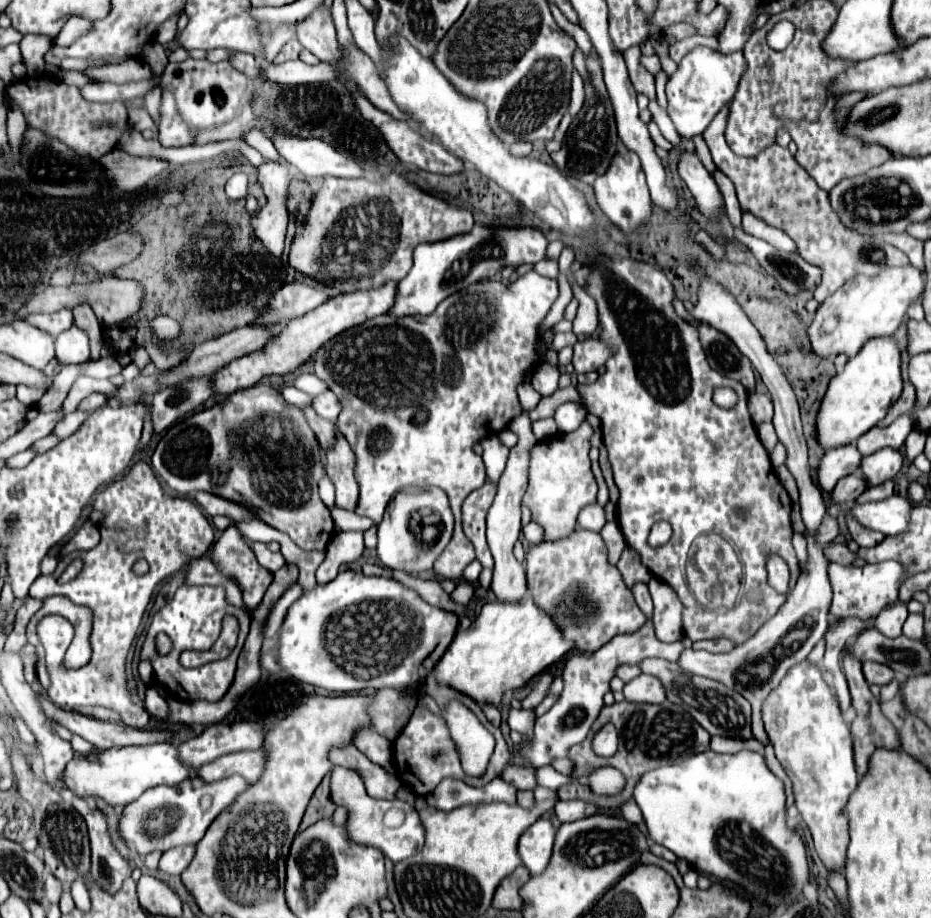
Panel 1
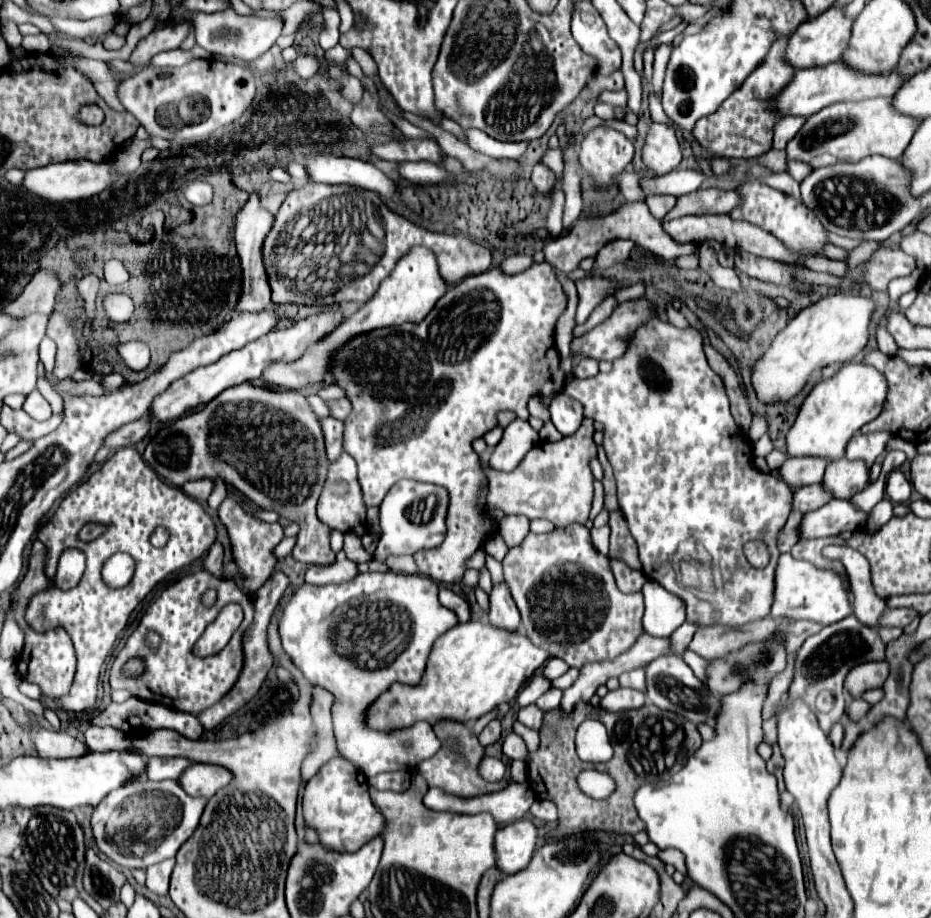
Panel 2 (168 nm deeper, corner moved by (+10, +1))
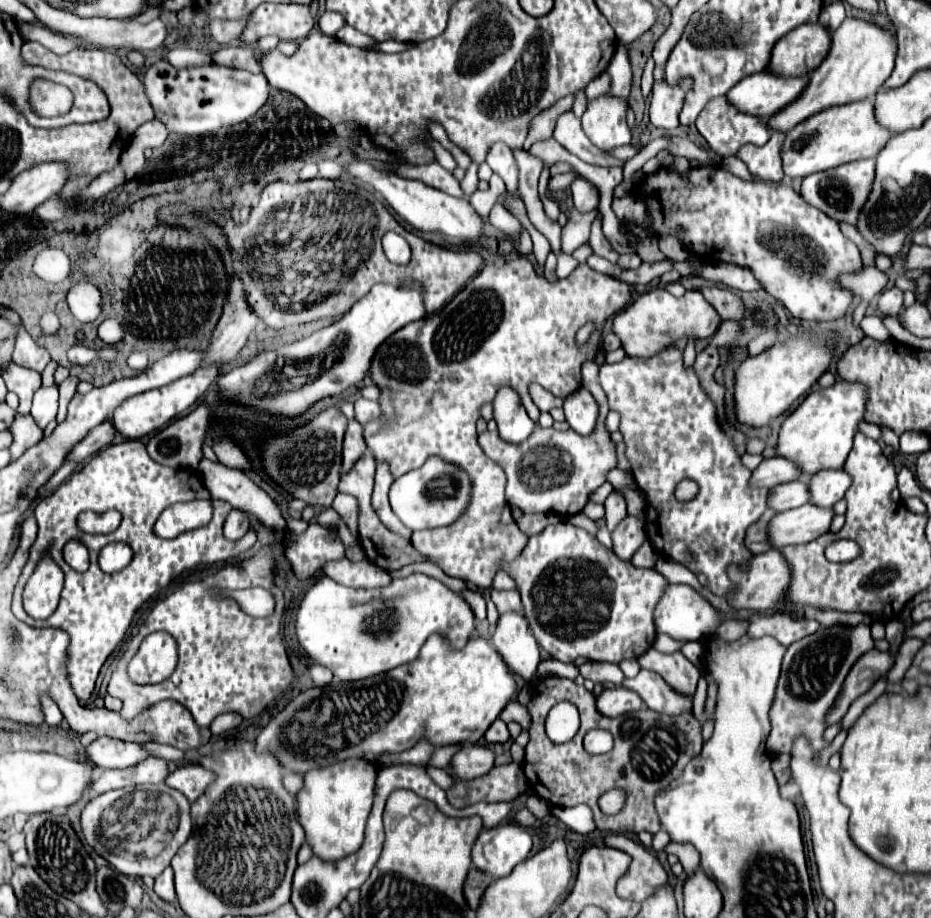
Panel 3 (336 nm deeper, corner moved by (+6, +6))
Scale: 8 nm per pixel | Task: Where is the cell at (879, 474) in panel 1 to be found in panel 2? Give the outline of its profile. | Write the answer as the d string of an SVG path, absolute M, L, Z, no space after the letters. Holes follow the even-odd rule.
M839 459L831 461L825 469L821 485L833 493L833 499L851 499L855 493L863 491L869 481L869 469L863 461Z

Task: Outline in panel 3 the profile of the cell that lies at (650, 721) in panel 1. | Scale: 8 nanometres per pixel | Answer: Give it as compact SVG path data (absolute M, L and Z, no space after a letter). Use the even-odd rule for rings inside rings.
M547 678L541 684L533 686L533 698L527 704L533 724L529 730L529 744L525 748L525 776L533 788L533 792L555 806L577 806L587 804L593 810L597 830L609 832L641 832L647 830L651 834L659 832L661 824L657 820L657 812L653 808L653 796L669 786L671 780L681 776L687 762L699 756L703 746L701 736L701 722L695 720L691 714L683 714L685 730L679 728L675 716L657 714L649 708L627 712L617 718L605 718L607 724L603 726L604 719L596 708L596 699L592 692L583 685L565 678ZM584 697L584 698L583 698ZM571 698L571 702L579 708L581 714L581 728L571 742L553 744L545 736L545 716L561 700ZM584 706L584 713L583 713ZM596 714L596 715L595 715ZM596 716L596 720L594 719ZM605 727L615 740L611 752L601 756L589 756L583 750L583 738L593 729ZM611 788L621 788L627 794L625 808L617 816L607 816L599 808L599 796L609 792Z

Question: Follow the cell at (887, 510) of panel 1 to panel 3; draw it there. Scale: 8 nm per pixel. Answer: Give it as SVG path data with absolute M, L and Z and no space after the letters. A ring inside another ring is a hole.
M805 504L801 508L777 514L769 524L769 538L775 548L789 544L807 544L809 540L817 540L821 534L829 532L833 518L833 508Z

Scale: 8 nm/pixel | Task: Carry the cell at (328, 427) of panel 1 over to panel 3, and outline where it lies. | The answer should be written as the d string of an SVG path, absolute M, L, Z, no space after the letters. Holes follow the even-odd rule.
M349 420L343 440L343 472L347 472L365 452L367 448L363 440L363 426L357 420Z

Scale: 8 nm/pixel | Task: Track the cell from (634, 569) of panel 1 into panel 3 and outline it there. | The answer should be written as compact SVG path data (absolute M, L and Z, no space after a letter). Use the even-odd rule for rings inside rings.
M645 540L643 544L641 544L641 548L635 552L635 556L633 556L633 566L637 566L637 568L655 568L655 562L657 562L657 552L655 552L655 548L649 544L649 540Z

